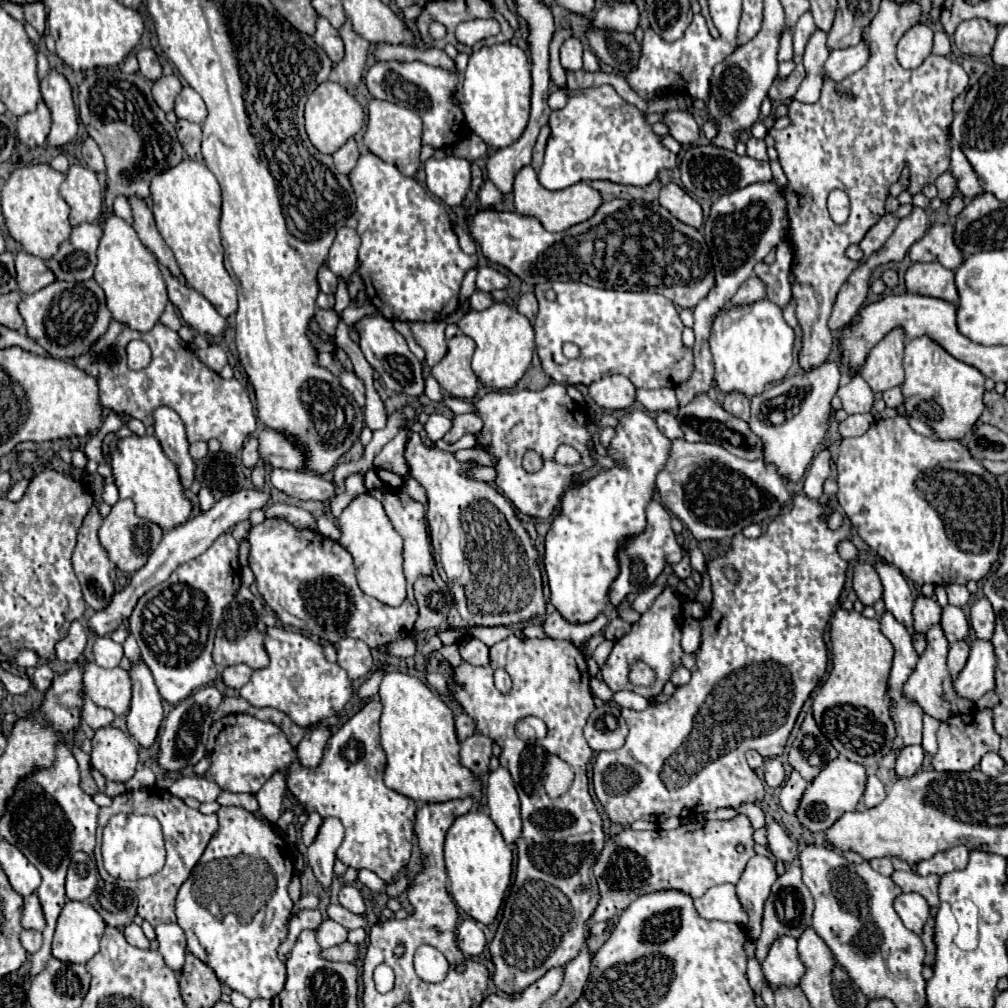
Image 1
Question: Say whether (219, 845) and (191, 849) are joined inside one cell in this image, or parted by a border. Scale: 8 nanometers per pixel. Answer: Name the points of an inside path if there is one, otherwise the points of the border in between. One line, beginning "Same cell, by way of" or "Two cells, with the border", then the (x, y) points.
Two cells, with the border (175, 901), (182, 884), (190, 877), (192, 870), (200, 861), (206, 846), (208, 846), (209, 841), (218, 829), (219, 822), (216, 814)

